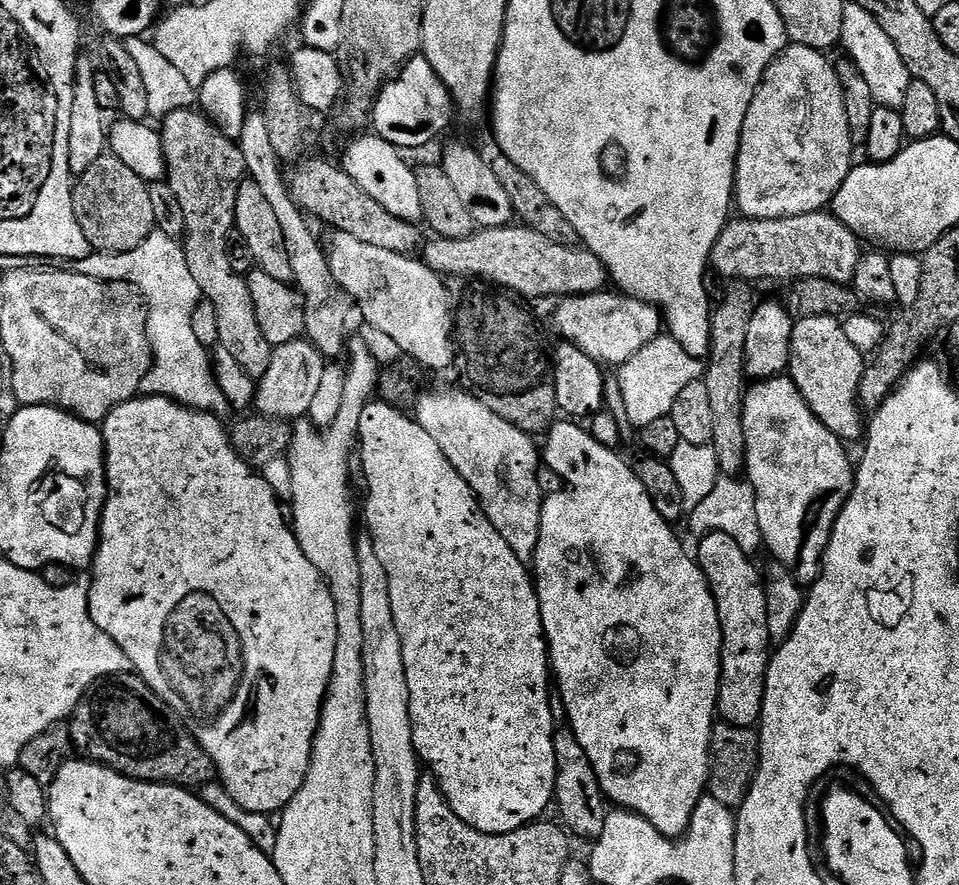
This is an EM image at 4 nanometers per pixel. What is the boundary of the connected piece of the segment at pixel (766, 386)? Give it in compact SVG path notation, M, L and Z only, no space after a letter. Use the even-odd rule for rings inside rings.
M788 374L757 380L745 391L744 429L748 459L746 479L756 495L763 547L772 551L771 559L788 568L801 586L811 586L820 577L824 551L832 537L832 527L854 487L854 464L848 461L845 441L826 430L810 406L806 406L798 386Z

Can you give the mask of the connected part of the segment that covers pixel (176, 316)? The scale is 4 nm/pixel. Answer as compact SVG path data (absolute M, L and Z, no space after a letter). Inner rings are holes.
M153 231L145 238L142 244L136 247L134 252L117 252L115 254L93 254L73 260L70 264L71 271L78 274L86 274L86 278L95 280L122 280L125 284L135 284L139 287L140 295L144 297L144 303L148 305L148 338L152 347L152 369L146 374L142 382L140 392L149 396L164 396L167 400L177 400L185 404L187 408L197 408L199 412L211 412L212 415L221 418L227 417L228 400L236 408L251 409L256 397L257 381L242 365L230 354L230 350L222 347L215 349L216 376L212 373L212 364L208 361L209 349L198 342L194 334L192 319L194 310L202 299L198 282L194 282L194 274L190 274L190 266L186 266L184 249L181 241L166 238L166 234Z

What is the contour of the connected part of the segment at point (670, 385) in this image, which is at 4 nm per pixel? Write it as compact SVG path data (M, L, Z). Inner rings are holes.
M667 334L658 335L642 346L642 350L638 350L638 354L619 369L618 383L629 422L642 429L650 422L658 422L658 418L669 415L684 387L703 377L704 365L703 359L686 354L679 342Z

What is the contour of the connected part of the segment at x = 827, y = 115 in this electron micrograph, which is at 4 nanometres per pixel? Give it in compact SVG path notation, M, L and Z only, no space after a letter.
M789 43L784 51L772 61L772 65L764 73L760 82L760 89L754 94L750 102L750 110L746 110L746 122L742 122L742 134L740 135L740 149L736 155L736 182L734 185L734 204L739 215L750 220L773 220L774 218L790 218L798 214L810 214L827 209L832 203L838 186L846 178L846 174L854 166L852 151L854 145L850 138L850 126L846 122L846 104L844 91L840 85L840 79L836 74L833 61L827 60L825 53L818 48L802 46L801 44Z

